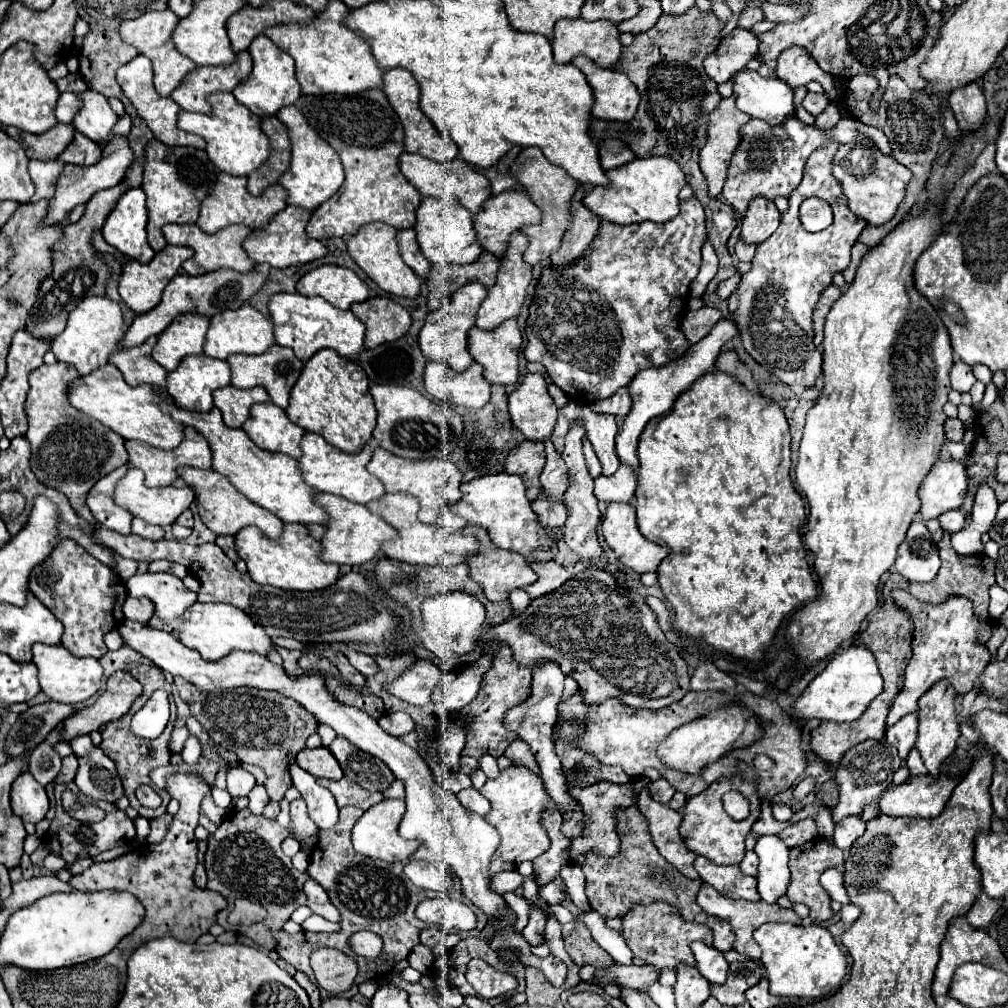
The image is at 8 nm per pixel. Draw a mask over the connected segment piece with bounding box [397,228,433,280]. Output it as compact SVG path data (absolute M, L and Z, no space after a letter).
M409 228L409 230L401 230L397 234L397 240L399 240L399 248L401 248L401 256L405 260L405 264L409 268L415 270L415 274L423 280L427 280L429 276L429 270L431 270L431 262L423 256L423 252L419 250L417 246L417 240L415 240L415 230Z

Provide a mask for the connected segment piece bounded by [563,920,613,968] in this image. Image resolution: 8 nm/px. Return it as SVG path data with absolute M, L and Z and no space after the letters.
M581 920L563 924L563 940L567 946L567 954L577 966L581 964L581 958L583 964L591 964L597 968L605 968L613 964L613 958L591 938L589 928Z

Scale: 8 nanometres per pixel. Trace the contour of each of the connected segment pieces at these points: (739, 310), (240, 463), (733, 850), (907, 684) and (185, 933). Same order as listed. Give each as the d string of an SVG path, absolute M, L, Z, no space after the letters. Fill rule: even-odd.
M829 142L825 146L819 146L807 160L805 164L805 174L801 184L797 186L797 190L793 190L793 194L789 194L789 210L785 214L781 214L781 224L775 230L775 234L771 234L767 238L765 244L757 246L757 254L753 260L753 268L741 276L741 282L737 286L737 290L731 294L729 298L729 312L731 316L737 320L737 328L741 332L741 340L745 350L751 354L751 358L755 362L759 362L761 366L765 366L773 376L777 376L783 384L787 386L803 386L803 388L813 388L817 384L817 378L821 374L821 352L813 346L813 324L811 324L811 314L817 306L817 300L821 296L821 290L825 290L825 286L831 284L831 276L835 272L843 272L849 262L851 262L851 248L857 242L859 234L863 232L863 228L867 226L867 222L863 218L857 218L847 206L845 206L845 196L841 194L841 184L833 178L831 174L831 160L833 154L837 150L839 144ZM807 198L821 198L825 202L829 202L829 206L833 208L835 220L829 228L821 230L821 232L807 232L799 220L799 206L803 200Z
M171 400L161 406L165 410L169 410L169 414L173 414L173 418L181 420L185 426L193 426L209 440L209 446L213 452L213 470L227 476L229 482L241 494L245 494L251 502L277 514L277 518L287 524L289 522L299 522L299 524L327 524L329 522L329 514L319 504L315 504L317 490L309 488L309 484L303 482L301 470L299 470L295 458L285 456L285 454L269 454L269 452L257 448L241 428L233 430L233 428L225 426L221 412L217 408L203 414L203 412L181 410Z
M741 762L739 766L739 774L733 774L733 776L721 776L717 778L707 790L703 790L701 794L689 798L683 806L683 822L679 826L679 832L683 836L683 842L687 844L687 848L697 854L697 856L705 856L709 858L711 862L715 864L721 864L721 866L729 866L729 864L739 864L745 856L745 838L753 826L753 822L759 818L759 812L761 812L761 800L757 796L757 776L755 772L745 764ZM729 790L737 790L741 792L749 804L751 804L751 812L745 820L741 822L735 822L723 808L723 800L721 796Z
M899 588L891 592L891 598L897 610L907 614L913 620L913 624L915 622L917 624L913 632L913 642L911 642L913 656L905 668L903 688L889 710L887 726L895 724L899 718L903 718L909 712L915 712L917 700L941 678L951 680L959 694L967 694L969 690L975 688L975 682L981 676L981 670L987 666L991 658L989 650L977 642L977 632L981 628L981 622L973 612L971 600L967 600L965 596L951 596L947 602L933 606L927 602L919 602L915 596Z
M175 776L173 780L167 780L167 792L181 802L181 808L173 816L171 828L159 846L145 844L115 860L97 862L89 866L83 874L73 876L71 886L81 892L131 892L145 906L145 942L151 940L153 934L157 934L157 938L173 936L177 940L195 942L215 924L217 912L227 906L223 896L219 896L217 892L197 888L193 882L193 870L197 860L195 828L199 824L201 800L209 792L209 784L205 784L199 776ZM183 918L187 918L187 922Z

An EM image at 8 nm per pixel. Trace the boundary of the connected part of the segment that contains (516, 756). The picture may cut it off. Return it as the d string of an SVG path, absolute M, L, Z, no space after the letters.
M515 740L515 742L511 742L511 744L507 746L507 750L505 750L505 756L507 756L513 764L517 764L517 766L525 766L525 768L533 770L535 774L539 774L539 764L537 764L537 760L533 758L529 746L527 746L523 740Z

